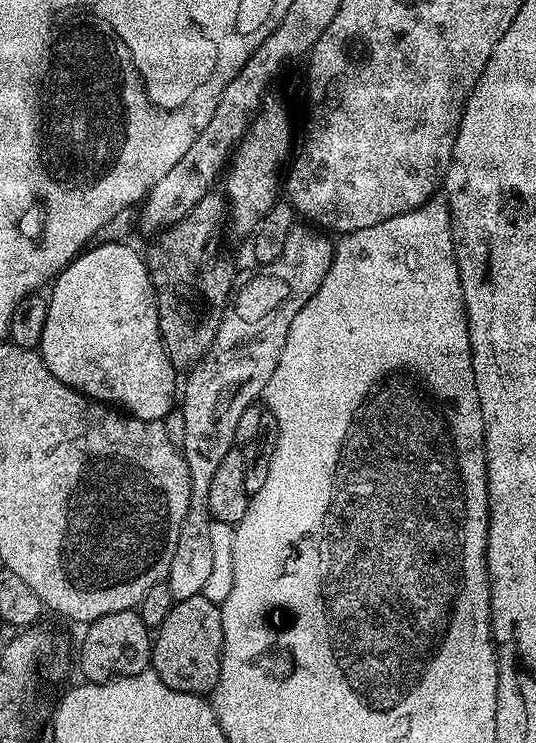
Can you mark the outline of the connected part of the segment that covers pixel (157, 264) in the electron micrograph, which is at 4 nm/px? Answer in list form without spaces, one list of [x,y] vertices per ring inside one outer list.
[[[216,190],[209,191],[186,218],[155,233],[146,251],[148,273],[156,291],[158,326],[164,349],[177,370],[191,369],[204,359],[232,299],[232,264],[220,253],[220,231],[224,224],[226,228],[229,216],[225,197]]]

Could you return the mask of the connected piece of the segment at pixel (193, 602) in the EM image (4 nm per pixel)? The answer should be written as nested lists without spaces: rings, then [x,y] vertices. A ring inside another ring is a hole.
[[[202,594],[177,600],[170,614],[166,614],[166,622],[155,629],[151,671],[156,672],[158,678],[162,678],[162,682],[174,690],[204,696],[211,693],[212,687],[218,682],[223,645],[220,605],[210,602]]]

